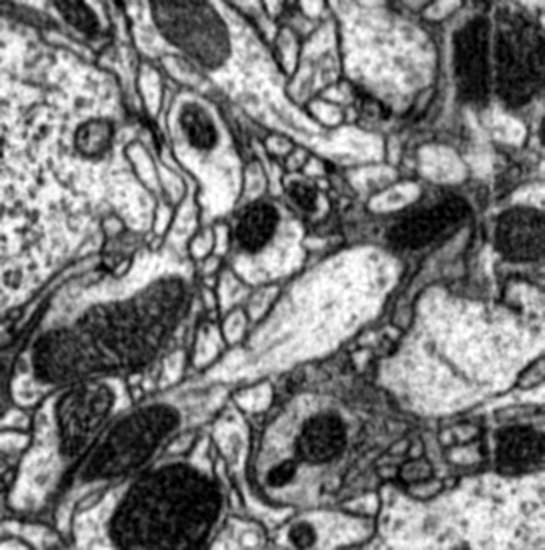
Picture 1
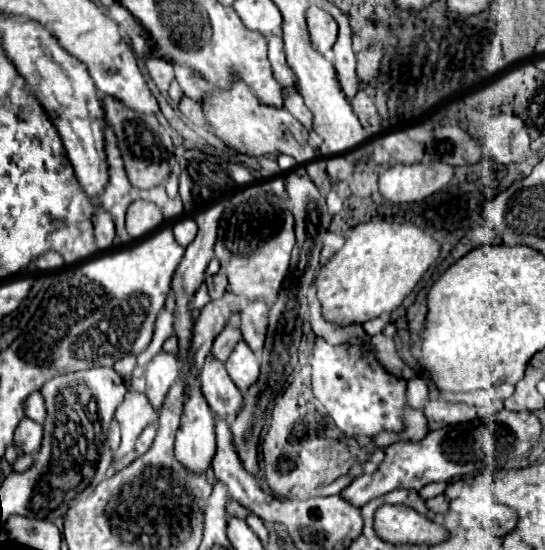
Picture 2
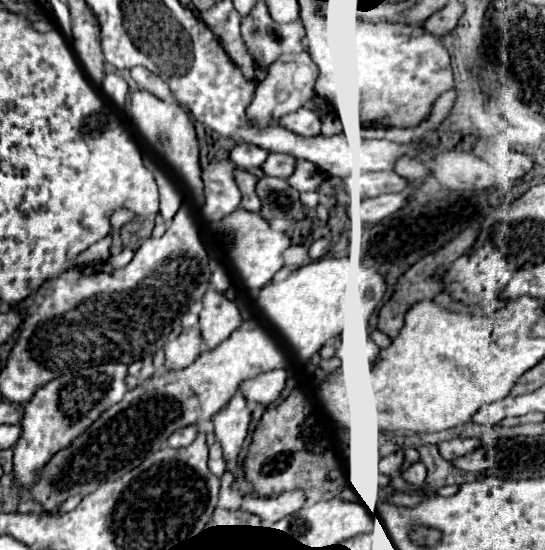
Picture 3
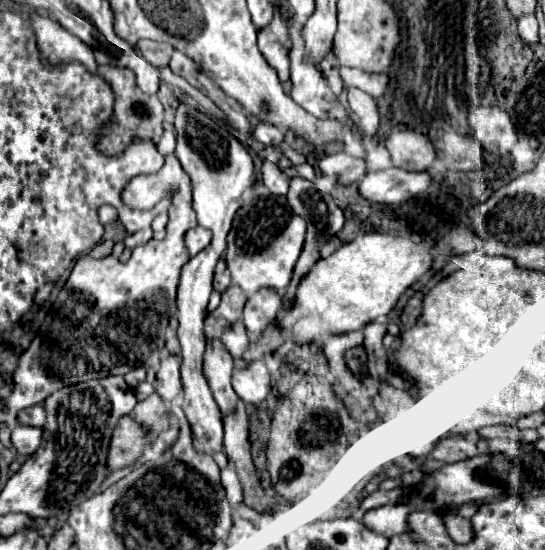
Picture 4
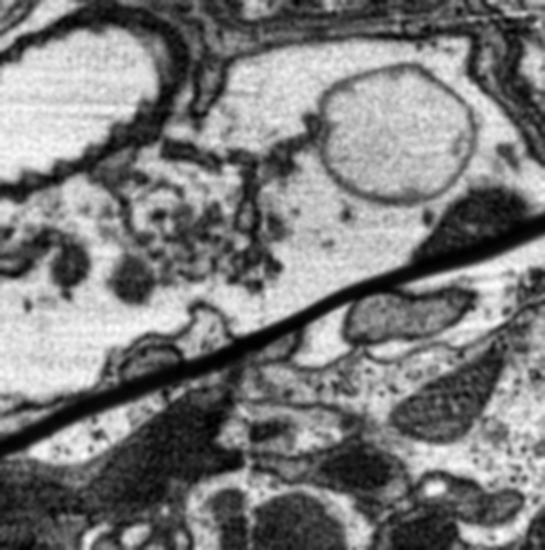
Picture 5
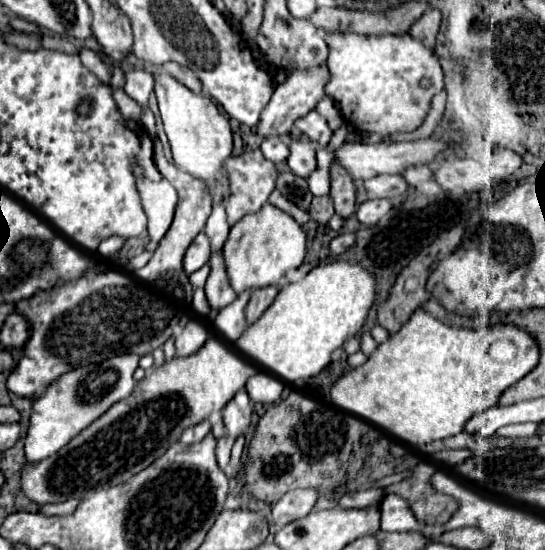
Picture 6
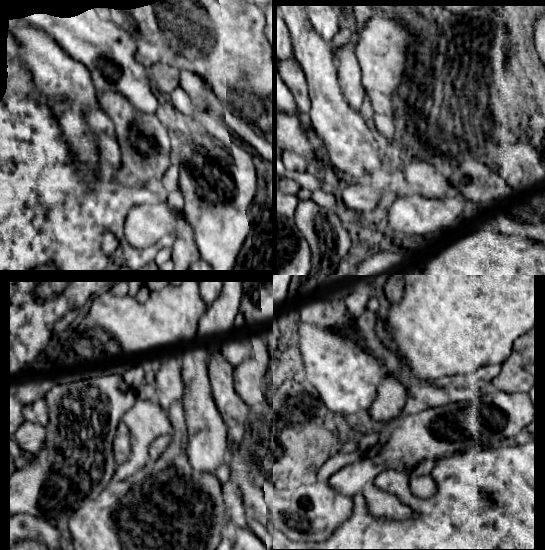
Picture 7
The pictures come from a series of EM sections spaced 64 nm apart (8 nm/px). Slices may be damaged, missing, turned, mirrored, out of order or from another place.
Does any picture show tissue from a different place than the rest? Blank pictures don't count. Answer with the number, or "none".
5

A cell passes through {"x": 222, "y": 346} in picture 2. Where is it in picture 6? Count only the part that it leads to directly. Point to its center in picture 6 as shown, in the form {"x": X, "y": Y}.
{"x": 229, "y": 324}

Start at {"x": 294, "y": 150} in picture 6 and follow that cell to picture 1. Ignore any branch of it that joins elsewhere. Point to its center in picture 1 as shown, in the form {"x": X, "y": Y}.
{"x": 296, "y": 160}

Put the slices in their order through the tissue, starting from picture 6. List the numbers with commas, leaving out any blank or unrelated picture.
6, 3, 1, 4, 7, 2

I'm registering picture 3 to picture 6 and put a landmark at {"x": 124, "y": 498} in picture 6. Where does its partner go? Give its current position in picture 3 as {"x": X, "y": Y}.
{"x": 115, "y": 498}

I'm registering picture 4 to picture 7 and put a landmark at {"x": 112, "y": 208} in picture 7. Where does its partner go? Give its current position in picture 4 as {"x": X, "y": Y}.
{"x": 106, "y": 177}

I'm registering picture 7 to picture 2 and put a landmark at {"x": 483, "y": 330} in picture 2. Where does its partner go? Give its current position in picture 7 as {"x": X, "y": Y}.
{"x": 468, "y": 312}

